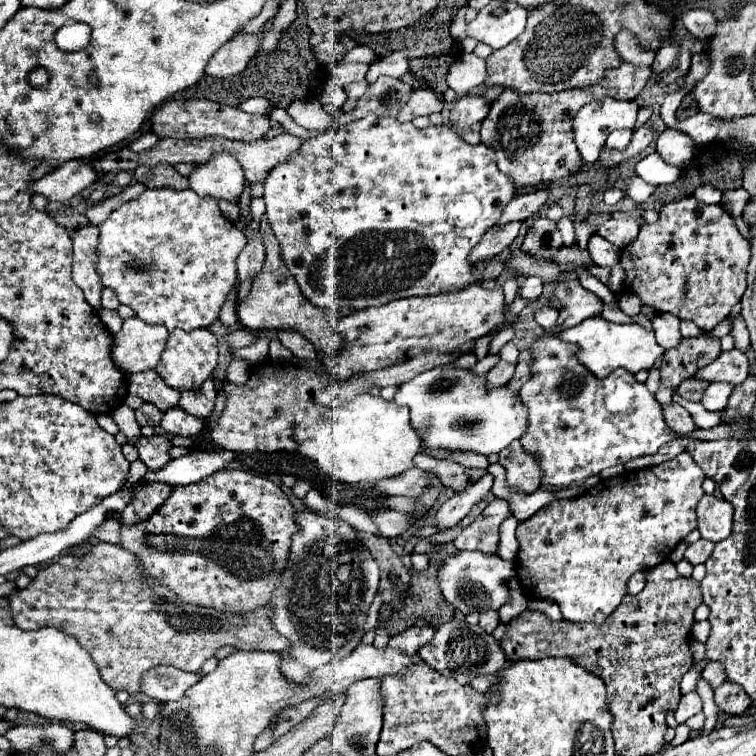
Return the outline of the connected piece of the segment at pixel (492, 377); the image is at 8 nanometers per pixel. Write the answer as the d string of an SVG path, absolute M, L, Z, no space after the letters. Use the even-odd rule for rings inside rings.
M500 360L490 372L488 372L488 386L490 388L498 388L504 386L512 376L514 376L514 364L508 364L504 360Z

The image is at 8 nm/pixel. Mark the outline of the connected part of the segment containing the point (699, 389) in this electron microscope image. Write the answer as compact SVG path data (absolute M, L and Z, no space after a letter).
M688 378L684 380L676 392L682 396L682 398L688 398L688 400L694 400L694 402L700 402L704 390L708 388L708 382L706 380L698 380L698 378Z

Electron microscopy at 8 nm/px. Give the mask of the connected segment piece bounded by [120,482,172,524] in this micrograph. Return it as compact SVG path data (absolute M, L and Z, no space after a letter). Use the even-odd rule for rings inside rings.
M148 482L144 486L136 486L136 494L132 494L132 502L122 510L120 518L126 524L136 524L138 520L150 518L170 496L172 488L162 482Z

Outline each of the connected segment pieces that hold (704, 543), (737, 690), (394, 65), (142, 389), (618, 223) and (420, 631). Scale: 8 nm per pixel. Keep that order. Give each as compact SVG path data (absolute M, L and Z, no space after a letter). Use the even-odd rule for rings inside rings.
M700 538L698 542L694 542L694 544L688 546L688 550L686 550L686 560L688 560L690 564L694 564L694 566L696 566L696 564L704 564L704 562L710 558L712 550L714 550L714 542Z
M724 682L722 686L716 688L716 704L722 712L730 714L730 716L738 716L738 714L744 714L752 700L748 698L748 694L744 694L744 688L742 686L736 686L734 682Z
M394 52L374 64L370 64L370 70L366 74L366 82L372 84L378 80L378 76L386 74L386 76L394 76L394 78L402 78L404 74L410 72L410 58L400 54L400 52Z
M146 370L140 374L132 374L128 378L128 392L140 396L144 402L154 404L158 410L166 412L172 406L178 406L180 392L168 388L156 370Z
M610 218L596 228L596 234L606 238L608 242L612 242L618 248L626 248L632 240L636 240L638 230L640 226L636 218L620 218L620 220Z
M410 626L410 628L406 628L404 632L394 634L394 636L390 638L388 646L390 646L390 648L402 648L408 656L416 656L416 654L418 654L418 648L420 648L424 642L428 642L432 636L434 636L434 628L432 628L432 626L422 626L422 628Z

